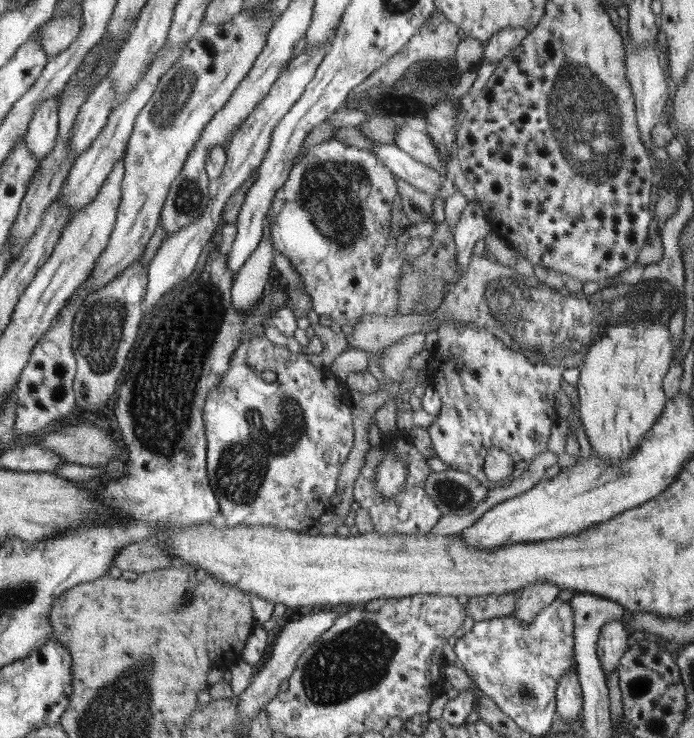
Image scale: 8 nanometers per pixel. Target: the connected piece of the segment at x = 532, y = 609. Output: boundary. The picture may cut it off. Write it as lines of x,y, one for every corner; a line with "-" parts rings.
538,580
536,584
526,586
520,592
520,599
516,601
516,610
512,611
510,615
522,624
532,624
534,618
538,616
538,612
555,601
559,592
558,586

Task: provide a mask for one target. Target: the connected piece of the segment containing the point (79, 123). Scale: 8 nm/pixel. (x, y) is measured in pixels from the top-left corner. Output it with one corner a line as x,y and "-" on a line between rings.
106,76
94,88
88,100
80,106
70,130
70,151
78,156
92,146
114,110
116,93
112,79

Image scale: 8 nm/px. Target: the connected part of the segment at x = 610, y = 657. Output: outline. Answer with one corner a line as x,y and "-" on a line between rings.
608,621
602,631
600,631
598,650
600,663
603,668
611,673
619,668
620,659
623,658
628,648
629,634
624,629
621,621

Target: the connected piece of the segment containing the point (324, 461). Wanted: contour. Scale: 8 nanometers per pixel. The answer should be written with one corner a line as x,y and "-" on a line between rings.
263,334
254,336
250,340
242,340
231,356
231,366
223,382
209,393
203,407
203,424
206,426
207,436
207,475
210,477
211,488
215,491
219,502
220,523
228,528
242,525
242,522
262,522
264,526
280,529
288,528
294,532
305,532
308,526
316,526
316,520
326,512
328,498
336,492
336,478
346,462
352,446
354,446
354,428
352,428
352,414
350,414
350,400
340,390
340,384
330,374
331,370
320,370
310,366
304,353
292,354
288,347
279,347
268,340

